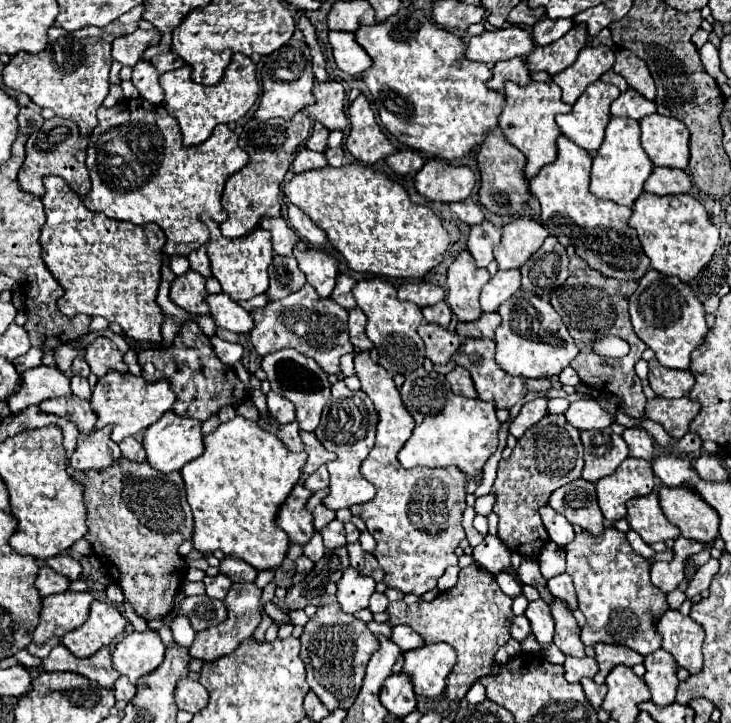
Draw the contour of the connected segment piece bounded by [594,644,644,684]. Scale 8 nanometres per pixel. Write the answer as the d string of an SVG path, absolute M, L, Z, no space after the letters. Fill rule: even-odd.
M596 644L594 650L596 650L596 662L598 662L598 668L600 668L598 674L594 676L594 682L596 682L596 684L604 684L608 672L610 672L614 666L618 666L618 664L636 666L636 664L644 662L644 658L642 658L638 652L634 652L634 650L626 648L626 646Z

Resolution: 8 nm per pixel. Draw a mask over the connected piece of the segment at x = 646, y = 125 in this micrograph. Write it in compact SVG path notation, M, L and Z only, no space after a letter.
M652 114L640 120L642 148L654 166L688 170L688 128L676 120Z

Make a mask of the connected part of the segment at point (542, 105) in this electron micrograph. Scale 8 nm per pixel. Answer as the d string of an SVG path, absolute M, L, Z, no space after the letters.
M506 82L504 98L506 106L498 116L498 126L502 124L504 138L518 150L522 150L522 154L526 156L524 178L532 180L542 170L542 166L552 164L556 160L558 154L556 140L562 132L554 122L554 116L570 112L572 106L562 102L562 90L554 82L530 82L528 86L516 86L512 82Z

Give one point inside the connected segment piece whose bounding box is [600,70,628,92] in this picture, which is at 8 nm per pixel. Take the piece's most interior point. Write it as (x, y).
(610, 77)

